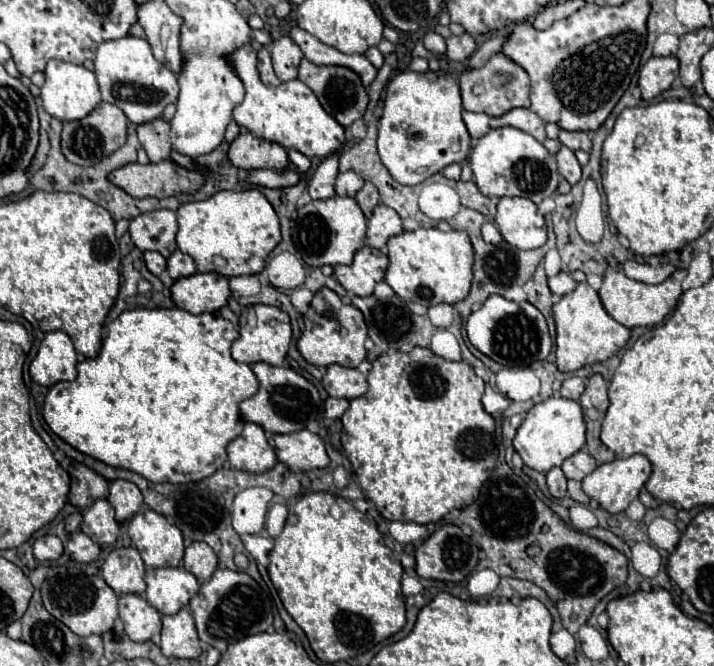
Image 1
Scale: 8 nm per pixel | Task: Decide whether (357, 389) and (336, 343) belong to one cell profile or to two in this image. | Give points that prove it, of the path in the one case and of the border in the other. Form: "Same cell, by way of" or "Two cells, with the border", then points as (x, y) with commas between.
Two cells, with the border (328, 366), (331, 366), (332, 364), (340, 364), (340, 366), (358, 368)

